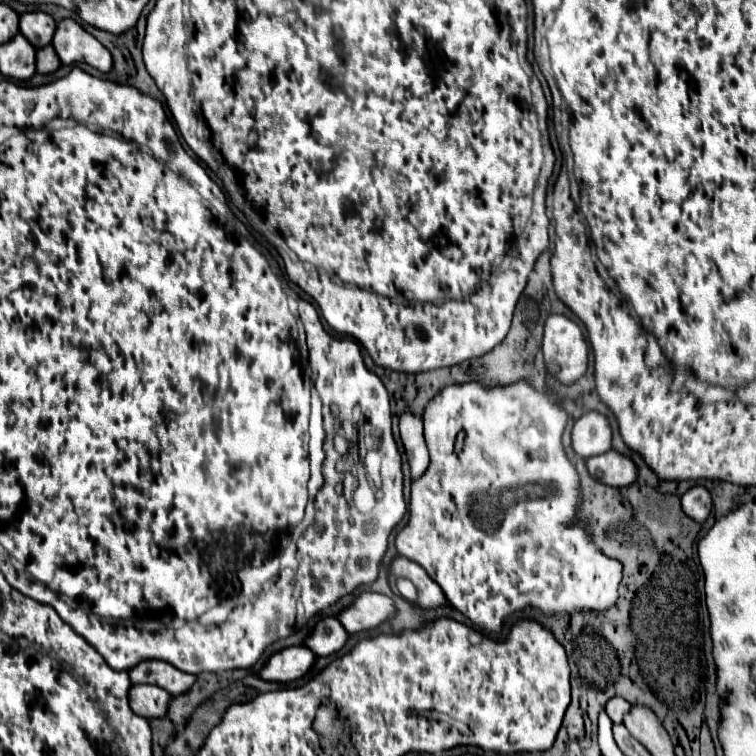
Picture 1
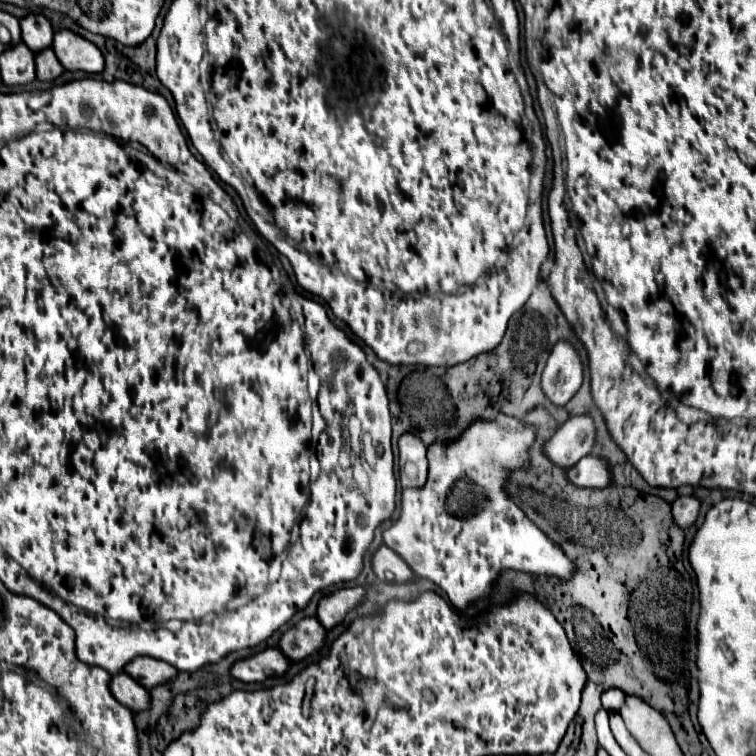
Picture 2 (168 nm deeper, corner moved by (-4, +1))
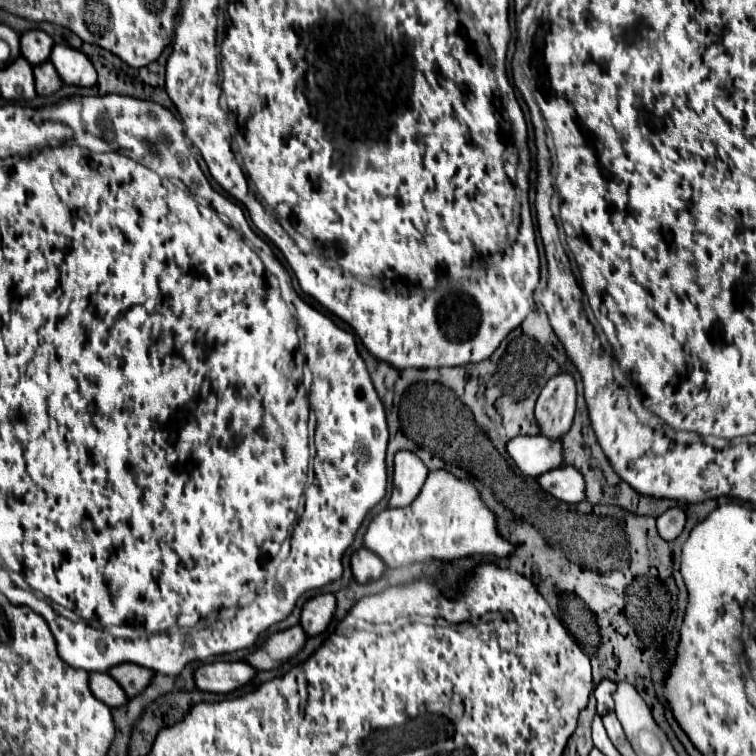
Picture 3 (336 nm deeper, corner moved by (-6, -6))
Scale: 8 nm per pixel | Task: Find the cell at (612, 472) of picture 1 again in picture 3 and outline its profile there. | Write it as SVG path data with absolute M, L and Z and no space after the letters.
M572 465L558 467L554 471L548 471L548 473L540 475L538 483L542 485L544 491L552 493L560 501L580 503L584 499L584 477Z

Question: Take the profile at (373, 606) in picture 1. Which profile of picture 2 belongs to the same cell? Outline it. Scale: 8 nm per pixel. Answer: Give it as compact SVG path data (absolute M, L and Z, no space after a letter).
M340 588L318 602L316 618L326 630L330 630L334 624L342 622L346 612L352 610L362 598L364 598L364 588Z

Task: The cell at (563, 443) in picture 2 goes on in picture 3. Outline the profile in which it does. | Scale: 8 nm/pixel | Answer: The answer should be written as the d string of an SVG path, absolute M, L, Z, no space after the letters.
M542 435L516 437L508 443L508 453L522 473L530 477L540 477L554 467L564 465L564 447L558 439L548 439Z

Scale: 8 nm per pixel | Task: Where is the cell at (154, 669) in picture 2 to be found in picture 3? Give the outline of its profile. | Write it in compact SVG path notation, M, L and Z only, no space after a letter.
M124 663L124 665L112 667L108 671L108 675L112 675L120 683L120 687L126 691L126 695L132 699L132 695L140 695L140 691L144 691L144 687L148 687L148 683L152 683L152 675L156 675L156 673L142 665Z

